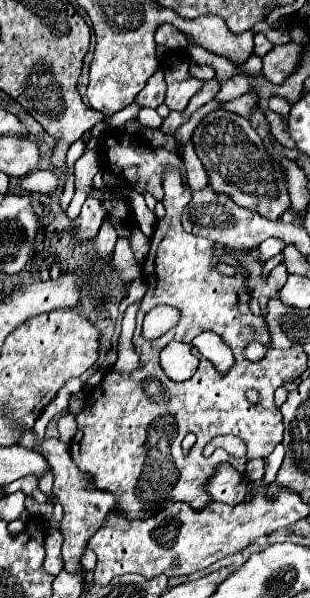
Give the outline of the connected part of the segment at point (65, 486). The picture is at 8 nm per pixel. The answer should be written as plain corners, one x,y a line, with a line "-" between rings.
24,431
18,437
18,445
28,447
28,449
36,449
48,459
48,463
52,467
52,473
54,473
54,489
52,491
64,507
64,519
62,519
62,525
60,525
60,533
64,537
64,543
62,543
64,569
68,573
82,571
80,559
86,551
86,545
92,539
92,533
96,533
96,529
100,529
100,525
104,525
104,517
108,515
112,505
116,505
116,497
108,491
96,491
96,489
88,487
86,473
82,473
70,457
70,445
68,443
62,443
60,439
42,439
40,445
36,445
34,443
34,431

